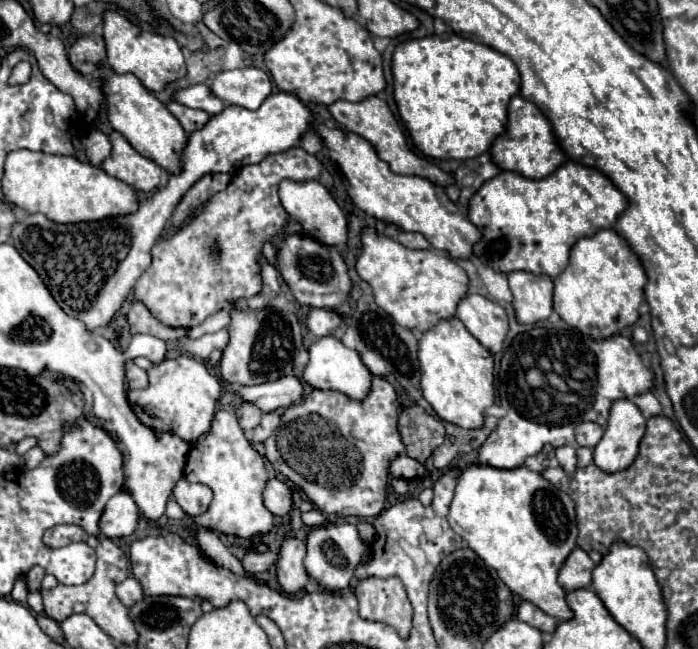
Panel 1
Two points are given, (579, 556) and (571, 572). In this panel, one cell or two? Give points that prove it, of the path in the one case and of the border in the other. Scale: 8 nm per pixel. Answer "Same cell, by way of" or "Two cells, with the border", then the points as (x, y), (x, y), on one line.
Same cell, by way of (572, 561)

